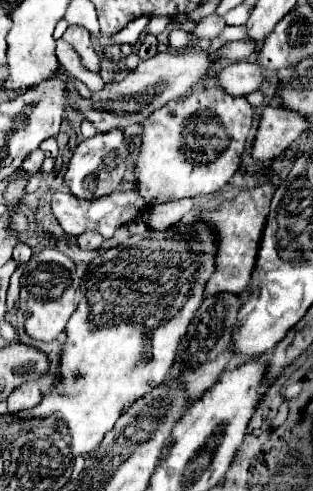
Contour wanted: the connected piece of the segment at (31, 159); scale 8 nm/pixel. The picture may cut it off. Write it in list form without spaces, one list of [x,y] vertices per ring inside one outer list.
[[[36,149],[34,153],[30,153],[28,157],[26,157],[26,161],[22,163],[22,173],[26,173],[26,175],[32,175],[32,173],[36,173],[38,169],[40,169],[40,165],[42,165],[42,161],[44,161],[44,153],[40,151],[40,149]]]

